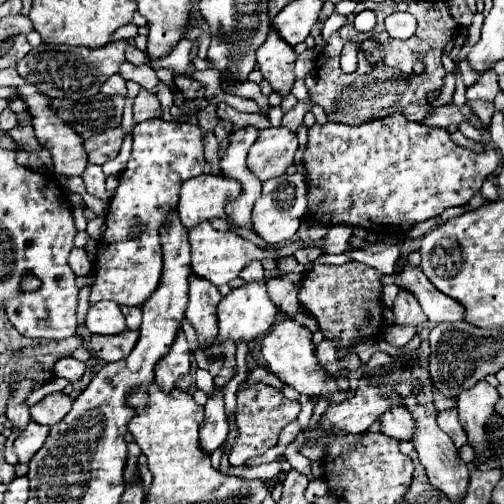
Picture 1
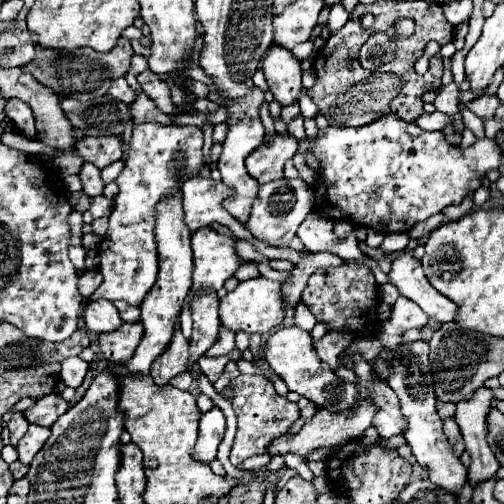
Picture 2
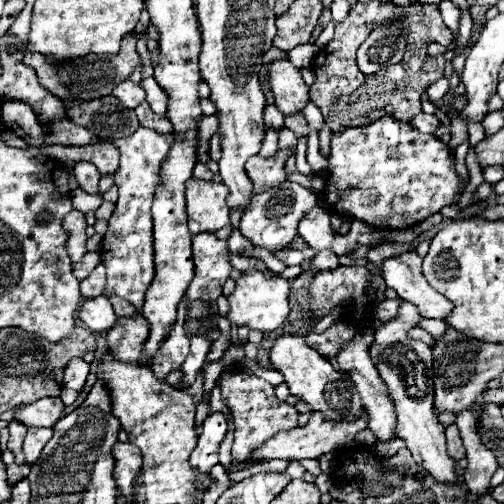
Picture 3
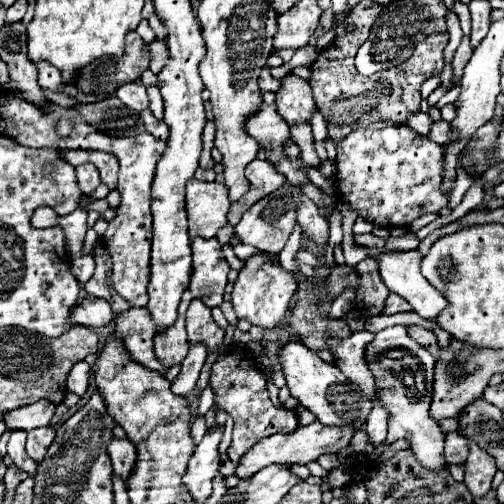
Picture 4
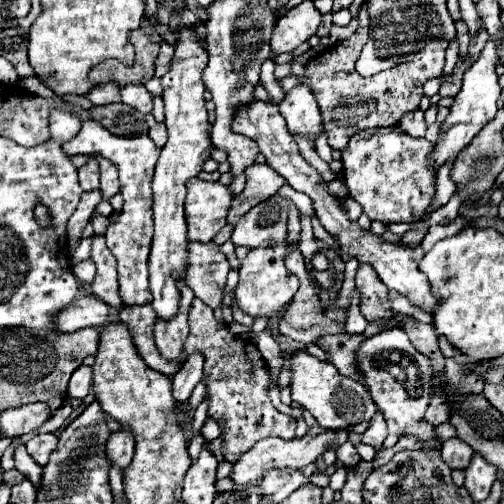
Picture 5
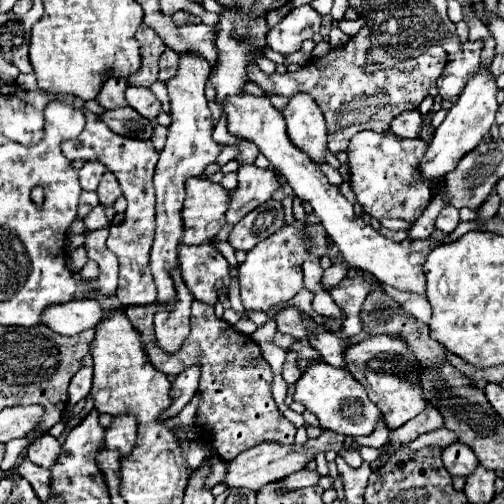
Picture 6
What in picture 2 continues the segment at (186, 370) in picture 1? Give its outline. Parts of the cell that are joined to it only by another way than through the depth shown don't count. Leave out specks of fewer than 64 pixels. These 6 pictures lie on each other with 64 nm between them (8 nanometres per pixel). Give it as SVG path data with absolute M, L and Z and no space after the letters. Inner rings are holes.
M176 326L170 346L162 356L158 356L158 360L154 360L150 376L158 386L166 386L174 376L186 370L188 370L188 340L182 336L180 328Z

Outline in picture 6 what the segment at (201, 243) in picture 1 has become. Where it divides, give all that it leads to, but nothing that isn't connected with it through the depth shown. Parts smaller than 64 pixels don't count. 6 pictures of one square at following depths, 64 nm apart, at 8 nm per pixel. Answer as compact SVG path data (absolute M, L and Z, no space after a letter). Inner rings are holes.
M196 244L180 248L180 270L186 286L196 300L214 306L218 302L218 282L228 276L226 258L214 244Z

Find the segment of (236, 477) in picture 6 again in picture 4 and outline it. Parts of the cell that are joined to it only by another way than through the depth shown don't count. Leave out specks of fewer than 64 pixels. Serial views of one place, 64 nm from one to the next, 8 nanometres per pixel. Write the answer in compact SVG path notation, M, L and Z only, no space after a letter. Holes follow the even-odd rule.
M314 420L308 426L298 426L290 434L272 434L272 436L260 440L258 444L254 444L254 448L242 456L242 460L236 468L236 476L250 478L258 470L262 470L274 462L276 464L308 464L310 460L318 460L322 454L344 450L350 444L352 436L354 436L354 428L344 428L344 426L328 428L328 426L320 424L320 420Z

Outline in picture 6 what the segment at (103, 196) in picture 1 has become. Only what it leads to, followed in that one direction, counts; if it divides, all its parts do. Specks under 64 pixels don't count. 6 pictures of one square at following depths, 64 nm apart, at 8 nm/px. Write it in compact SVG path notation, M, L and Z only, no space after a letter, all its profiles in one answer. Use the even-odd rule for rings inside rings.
M86 162L86 164L80 168L80 172L78 172L82 190L96 190L102 174L104 174L104 166L102 166L102 164Z

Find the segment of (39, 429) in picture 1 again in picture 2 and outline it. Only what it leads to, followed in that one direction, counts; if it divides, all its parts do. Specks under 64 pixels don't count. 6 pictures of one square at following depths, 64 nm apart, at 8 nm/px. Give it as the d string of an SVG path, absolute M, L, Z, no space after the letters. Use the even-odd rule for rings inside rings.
M30 424L28 426L28 432L24 434L24 438L20 438L20 444L16 446L18 454L20 454L20 462L22 464L30 464L32 458L36 456L36 452L44 446L44 442L48 440L50 436L50 428L44 428L44 426L36 426L36 424Z

